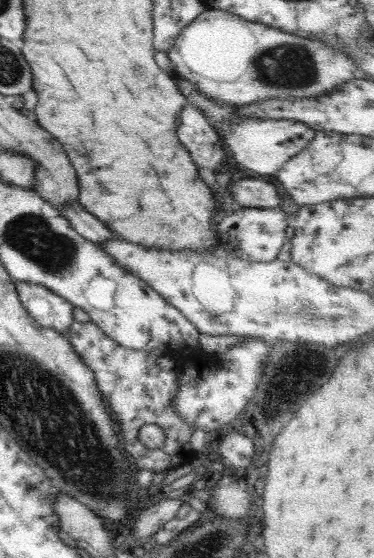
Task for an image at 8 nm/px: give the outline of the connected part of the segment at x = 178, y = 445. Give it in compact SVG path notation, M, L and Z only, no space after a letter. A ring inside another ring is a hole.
M75 319L69 327L68 340L88 369L94 372L106 404L116 413L122 448L128 453L137 471L167 471L190 463L197 457L197 452L190 446L190 436L194 429L178 416L175 408L178 376L176 371L166 371L158 366L161 352L125 348L108 337L92 321ZM150 424L158 425L166 435L166 442L160 448L148 448L138 439L140 427Z

